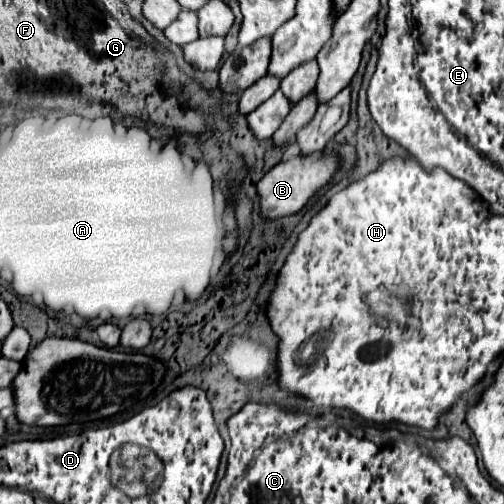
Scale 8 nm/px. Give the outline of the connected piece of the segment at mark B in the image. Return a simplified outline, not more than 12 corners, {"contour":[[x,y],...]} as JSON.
{"contour":[[291,157],[257,183],[261,219],[297,213],[337,157]]}

